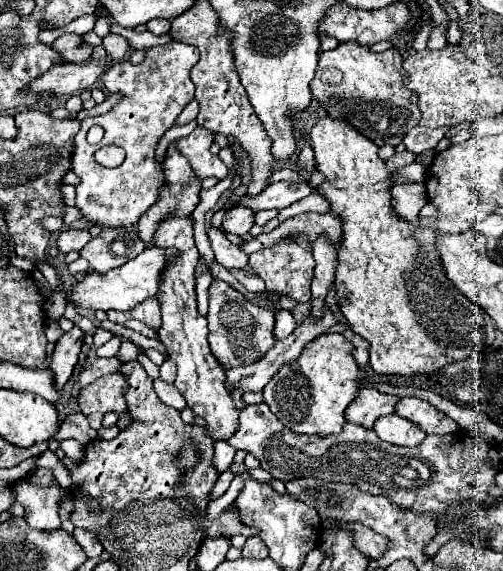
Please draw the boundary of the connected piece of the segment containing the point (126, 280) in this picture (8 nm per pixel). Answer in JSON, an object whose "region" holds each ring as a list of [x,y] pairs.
{"region":[[[147,247],[141,255],[137,255],[135,259],[127,261],[125,265],[117,267],[117,269],[109,269],[107,273],[97,273],[97,271],[91,271],[83,281],[77,281],[73,287],[71,287],[71,295],[69,295],[69,301],[75,305],[75,307],[81,307],[81,309],[103,309],[103,311],[109,311],[109,309],[119,309],[119,311],[131,311],[137,303],[145,301],[147,297],[153,297],[159,293],[159,279],[161,279],[161,273],[165,269],[165,265],[177,255],[175,249],[159,249],[159,247]]]}

